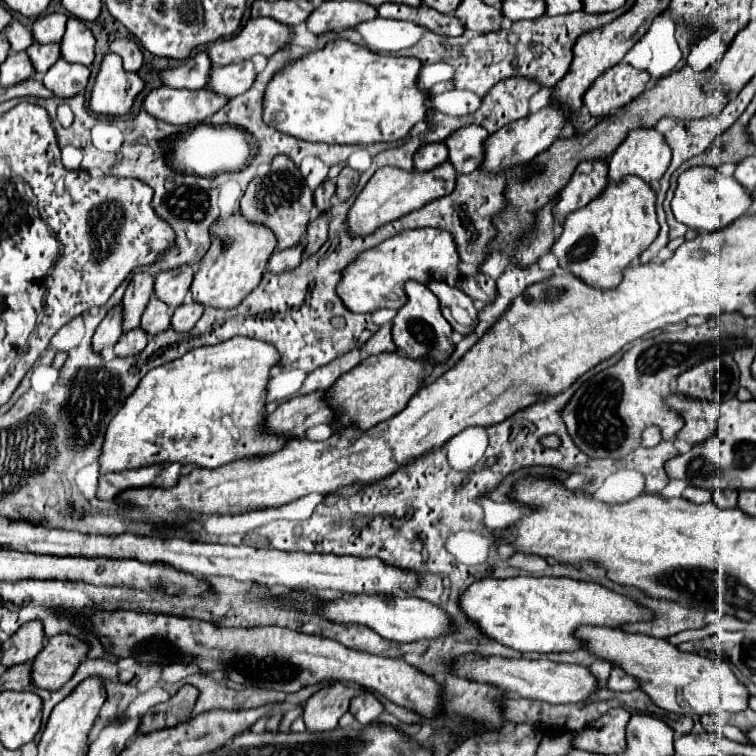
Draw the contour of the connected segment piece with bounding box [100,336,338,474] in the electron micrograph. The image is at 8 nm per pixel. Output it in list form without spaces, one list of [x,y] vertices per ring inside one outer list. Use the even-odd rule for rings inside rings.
[[[234,336],[216,346],[194,348],[182,358],[150,370],[106,430],[100,474],[172,462],[218,468],[242,458],[274,454],[292,436],[302,438],[310,426],[334,426],[338,414],[328,406],[324,390],[290,398],[266,416],[270,370],[278,362],[280,352],[272,344]]]

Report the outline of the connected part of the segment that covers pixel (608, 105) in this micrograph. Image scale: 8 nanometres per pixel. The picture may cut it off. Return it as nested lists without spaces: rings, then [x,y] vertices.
[[[616,64],[592,82],[582,96],[582,102],[592,116],[604,118],[640,96],[648,80],[648,72],[636,70],[630,64]]]

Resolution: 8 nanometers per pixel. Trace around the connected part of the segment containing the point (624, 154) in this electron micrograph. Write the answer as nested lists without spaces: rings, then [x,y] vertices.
[[[630,132],[626,144],[620,144],[608,160],[608,180],[620,182],[626,176],[638,176],[650,186],[658,186],[670,164],[670,148],[660,132]]]

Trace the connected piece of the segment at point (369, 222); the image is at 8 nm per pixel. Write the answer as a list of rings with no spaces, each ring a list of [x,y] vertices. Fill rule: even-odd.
[[[450,162],[442,164],[442,168],[434,168],[434,172],[418,172],[418,170],[402,172],[398,168],[380,168],[370,178],[370,182],[358,194],[354,206],[350,208],[348,226],[354,234],[370,234],[376,228],[380,228],[382,224],[408,214],[430,200],[452,194],[454,186],[456,186],[456,172]]]

